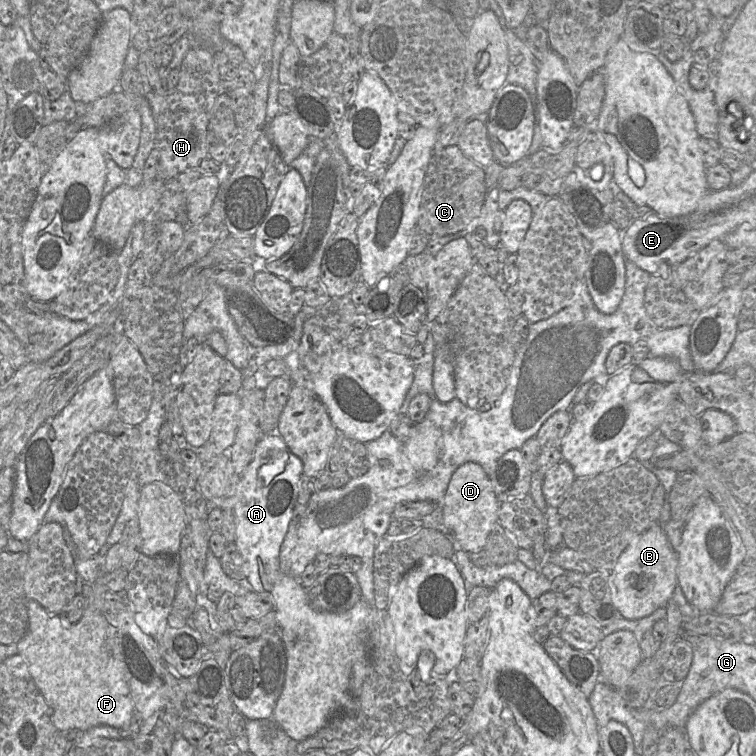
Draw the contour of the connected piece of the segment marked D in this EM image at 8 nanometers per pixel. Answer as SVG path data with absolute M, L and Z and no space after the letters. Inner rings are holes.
M466 462L453 473L443 498L442 528L453 540L456 550L471 554L485 548L485 545L498 521L498 502L492 483L484 469L476 462Z

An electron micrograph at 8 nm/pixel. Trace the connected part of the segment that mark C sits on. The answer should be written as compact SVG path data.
M457 145L434 151L420 192L417 227L429 238L455 234L479 215L488 189L484 168L463 155Z

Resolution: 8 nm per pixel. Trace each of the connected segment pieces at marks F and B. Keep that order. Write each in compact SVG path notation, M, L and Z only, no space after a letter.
M101 576L92 584L87 598L87 607L79 622L68 622L60 614L48 612L35 600L26 600L29 627L26 635L17 644L19 654L25 659L30 675L47 702L53 725L59 732L80 733L98 725L107 725L121 731L129 728L135 716L135 708L121 660L121 641L118 631L102 614L102 598L105 586Z
M652 525L630 542L610 572L615 607L627 619L641 619L665 607L678 585L677 567L678 555L670 545L663 525Z

